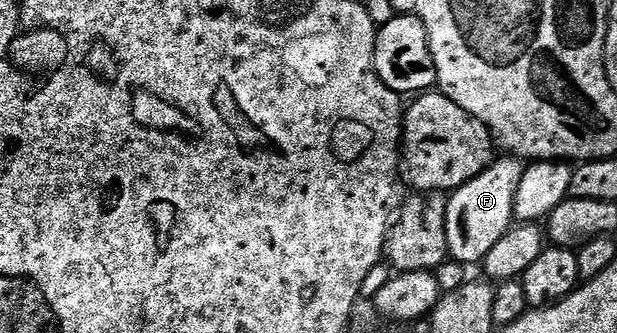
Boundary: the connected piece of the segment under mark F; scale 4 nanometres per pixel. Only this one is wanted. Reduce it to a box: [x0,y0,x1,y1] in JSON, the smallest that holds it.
[446,156,526,268]

